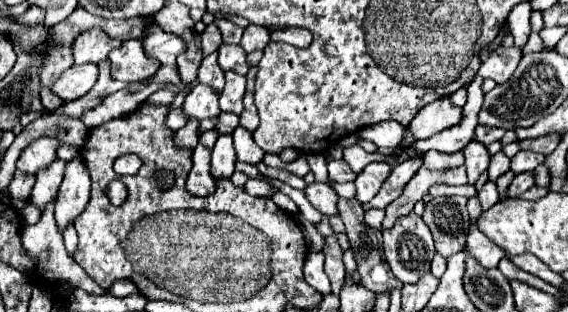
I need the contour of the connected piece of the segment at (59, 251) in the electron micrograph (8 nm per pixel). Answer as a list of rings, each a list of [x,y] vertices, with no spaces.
[[[53,203],[47,205],[47,209],[43,211],[43,217],[39,223],[35,225],[25,225],[23,227],[23,235],[21,235],[21,241],[23,241],[23,247],[29,251],[29,255],[33,255],[37,259],[37,269],[39,269],[39,275],[47,281],[65,281],[69,283],[71,287],[79,287],[87,293],[93,293],[93,295],[103,295],[105,289],[101,289],[75,261],[73,257],[69,257],[69,253],[65,251],[65,245],[63,245],[63,235],[61,231],[57,229],[57,223],[55,223],[55,215],[53,215]]]

